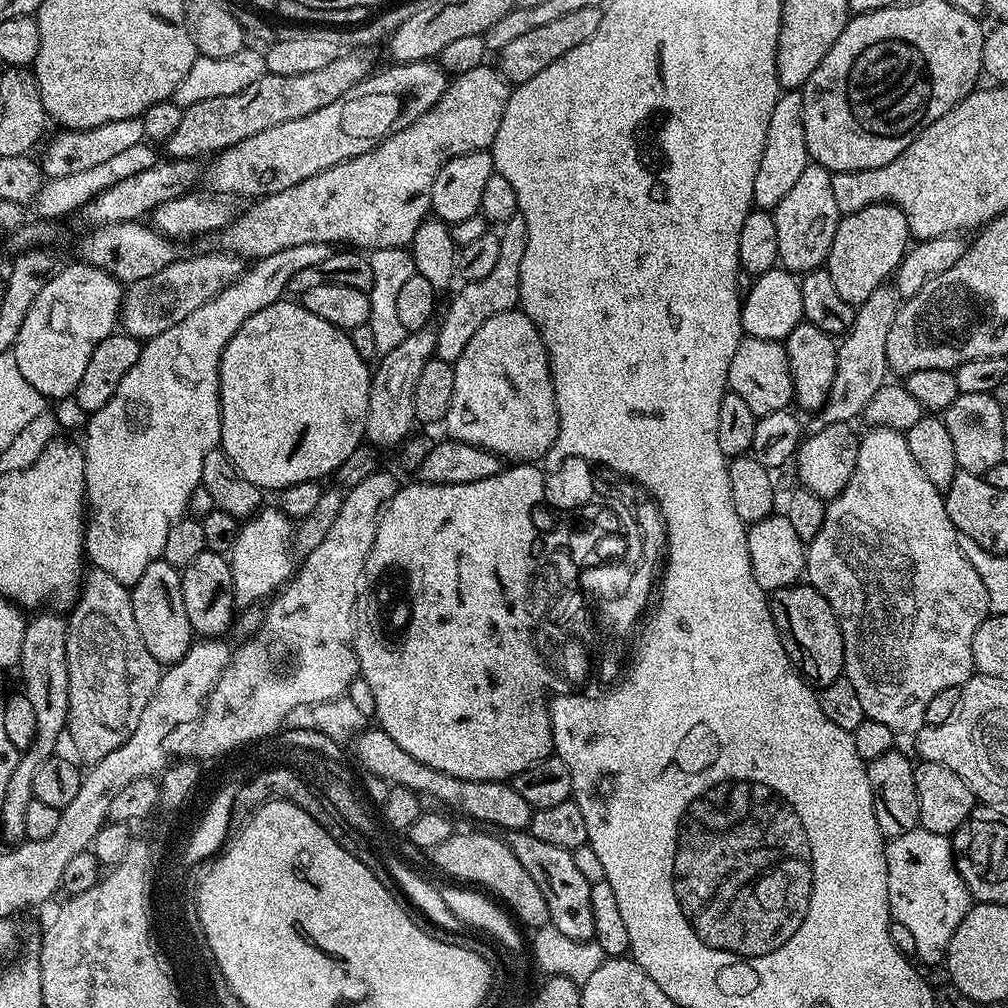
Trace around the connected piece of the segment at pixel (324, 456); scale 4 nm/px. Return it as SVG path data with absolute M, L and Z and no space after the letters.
M288 298L274 301L270 306L258 310L254 318L246 318L242 322L242 330L230 338L226 350L220 359L220 417L222 418L222 430L220 431L219 447L234 462L234 466L242 474L242 478L254 482L262 490L276 488L283 490L286 486L294 486L294 482L306 482L307 480L323 481L324 476L331 477L340 469L342 462L358 450L358 446L365 443L365 430L367 420L367 403L370 400L370 386L372 377L370 375L369 361L363 360L354 350L354 342L351 335L345 329L334 326L318 314L310 314L310 310L304 308L303 303L291 304Z

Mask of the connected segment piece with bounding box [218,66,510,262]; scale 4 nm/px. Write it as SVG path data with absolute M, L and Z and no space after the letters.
M481 66L459 73L449 83L442 98L438 98L438 102L426 114L422 114L418 122L406 126L406 130L398 130L398 134L386 138L374 146L374 150L366 150L366 154L358 154L358 158L338 162L338 166L330 166L330 170L322 170L314 174L314 178L306 178L306 182L290 186L290 190L278 190L278 194L259 197L253 203L256 205L241 220L239 217L219 233L219 247L255 262L263 256L278 254L278 250L287 250L289 246L302 246L305 242L351 246L356 250L411 245L415 231L429 215L432 187L438 170L442 170L446 161L455 156L491 149L494 134L498 134L502 114L506 114L510 85L495 67L488 67Z

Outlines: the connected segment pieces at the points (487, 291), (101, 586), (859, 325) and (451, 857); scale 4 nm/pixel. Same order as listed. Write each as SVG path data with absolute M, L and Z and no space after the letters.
M516 215L510 218L498 232L500 238L500 251L498 262L486 278L478 278L461 283L460 289L452 296L448 309L439 317L440 326L436 331L435 359L455 365L458 358L462 358L462 350L466 350L470 338L482 322L494 318L494 314L511 312L520 302L520 275L522 274L522 254L526 254L526 218Z
M92 568L85 575L71 612L66 634L66 736L72 739L77 754L94 765L134 734L134 726L138 726L146 705L154 698L154 690L158 690L162 666L138 634L129 585L117 582L106 570Z
M885 286L874 290L874 294L856 308L852 328L844 333L836 350L838 366L834 370L834 382L830 386L828 401L818 413L821 425L855 421L855 416L857 419L863 413L870 398L874 398L874 394L878 394L880 387L889 379L886 336L890 334L890 326L894 326L897 307L895 287Z
M453 831L452 836L446 838L446 842L442 842L442 846L431 849L430 860L436 863L437 870L453 876L451 878L453 881L465 880L463 882L465 885L479 886L496 898L501 896L508 903L507 911L521 925L524 923L526 927L530 928L529 930L548 926L550 921L546 898L542 898L542 890L538 890L534 878L530 878L530 874L526 874L522 862L518 862L518 858L514 858L514 850L510 850L508 843L501 837L499 840L498 837L491 836L491 834L496 835L491 831L476 831L480 832Z

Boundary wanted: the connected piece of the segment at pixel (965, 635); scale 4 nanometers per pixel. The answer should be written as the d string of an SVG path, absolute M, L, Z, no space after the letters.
M872 428L860 436L858 446L858 462L854 466L854 474L850 474L850 482L828 504L826 518L822 522L822 530L806 544L806 580L813 588L830 602L834 614L838 618L838 626L844 639L843 675L854 686L858 698L862 701L865 717L874 722L882 722L882 726L890 726L897 734L909 732L915 734L925 727L926 706L938 693L947 688L960 688L974 674L972 647L974 646L974 630L982 626L989 616L986 586L982 586L982 578L978 578L978 570L970 566L966 554L962 554L962 546L958 546L960 533L950 522L950 514L946 514L944 505L945 493L926 478L922 466L914 462L914 454L910 454L908 437L893 428Z

